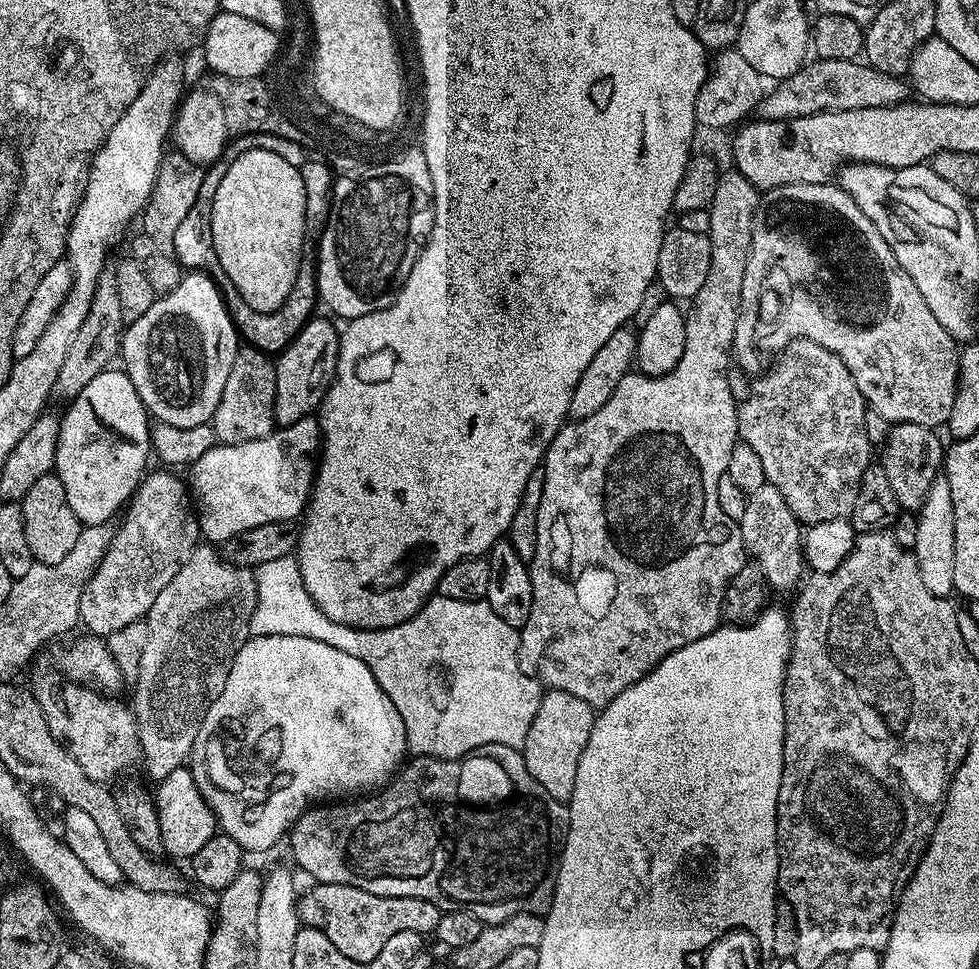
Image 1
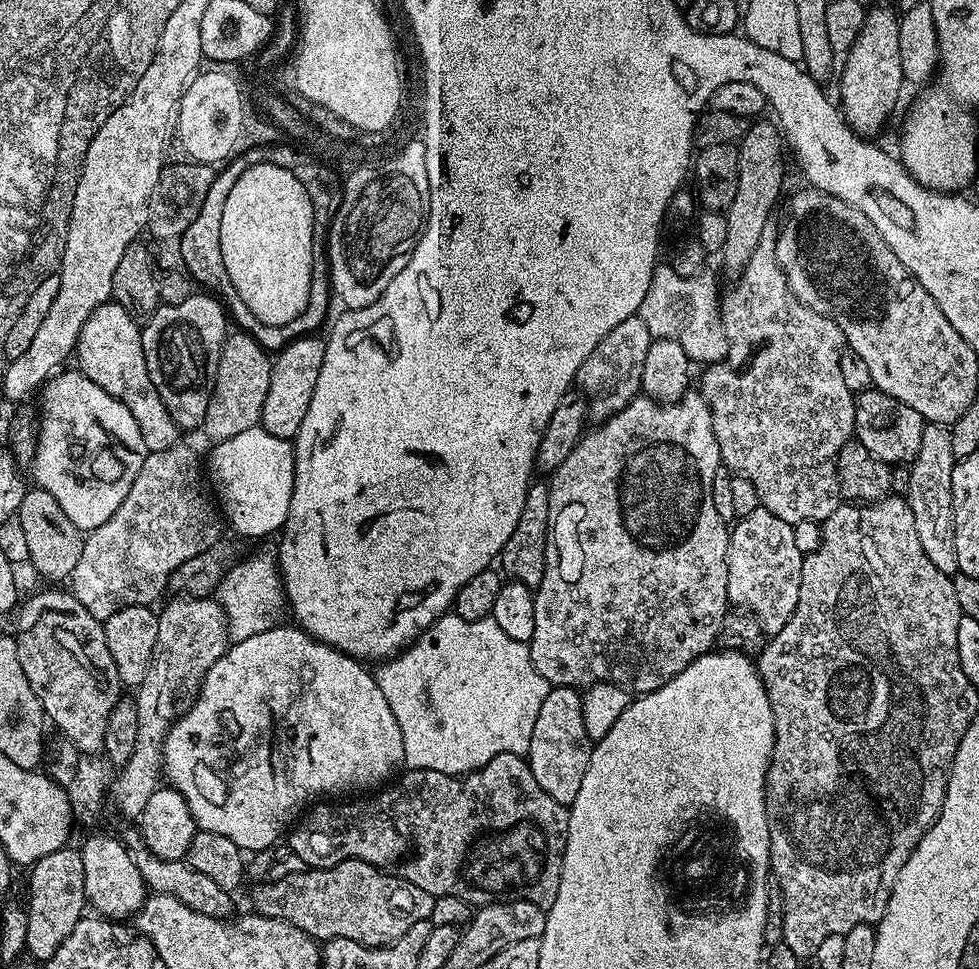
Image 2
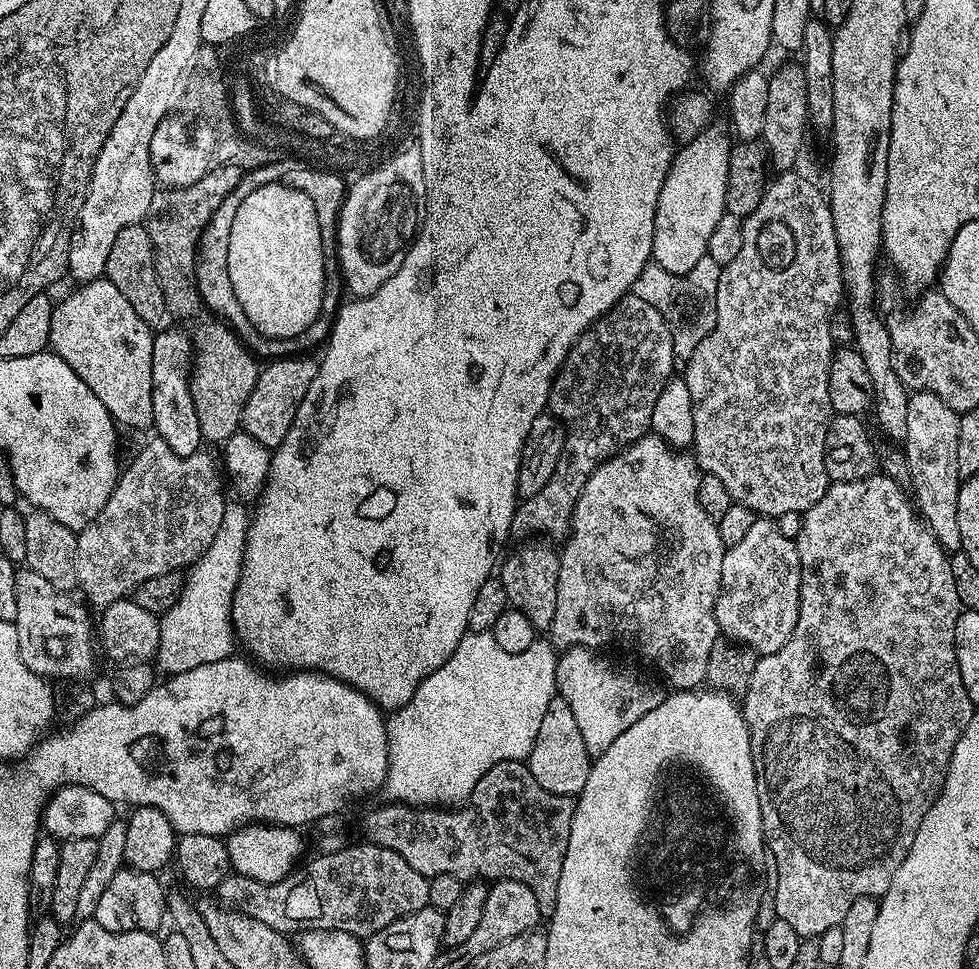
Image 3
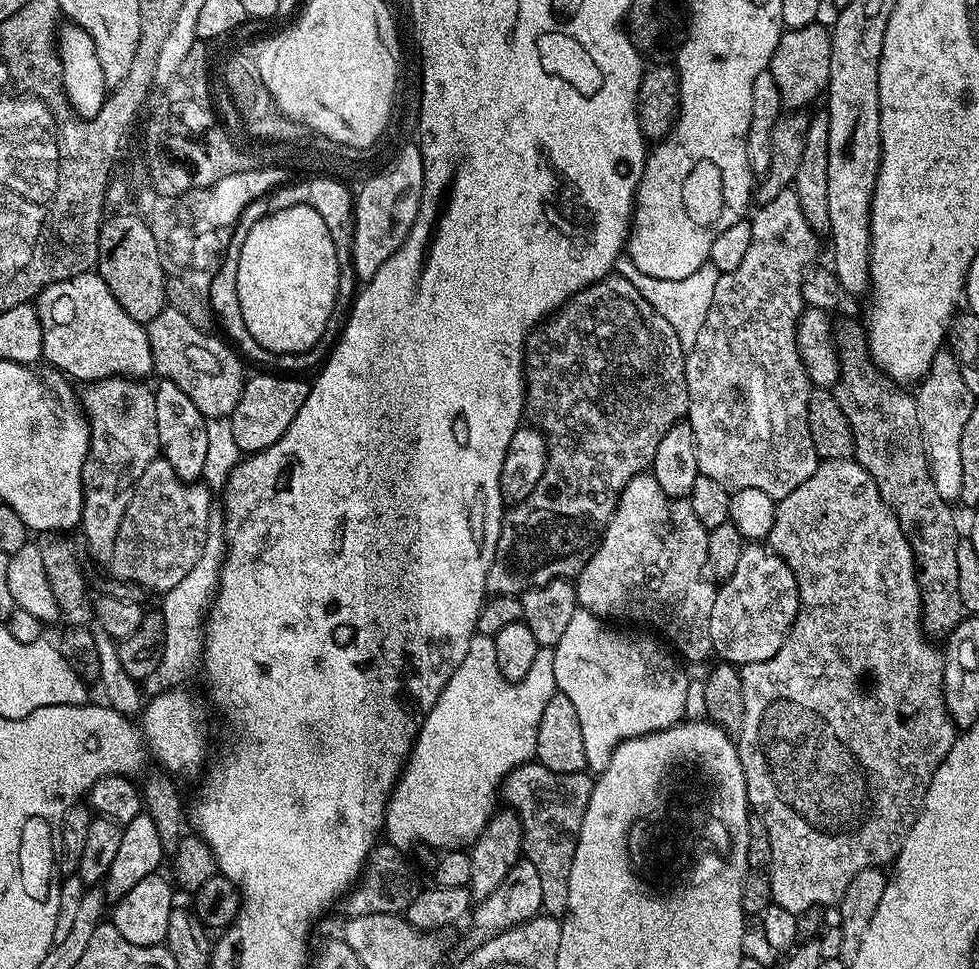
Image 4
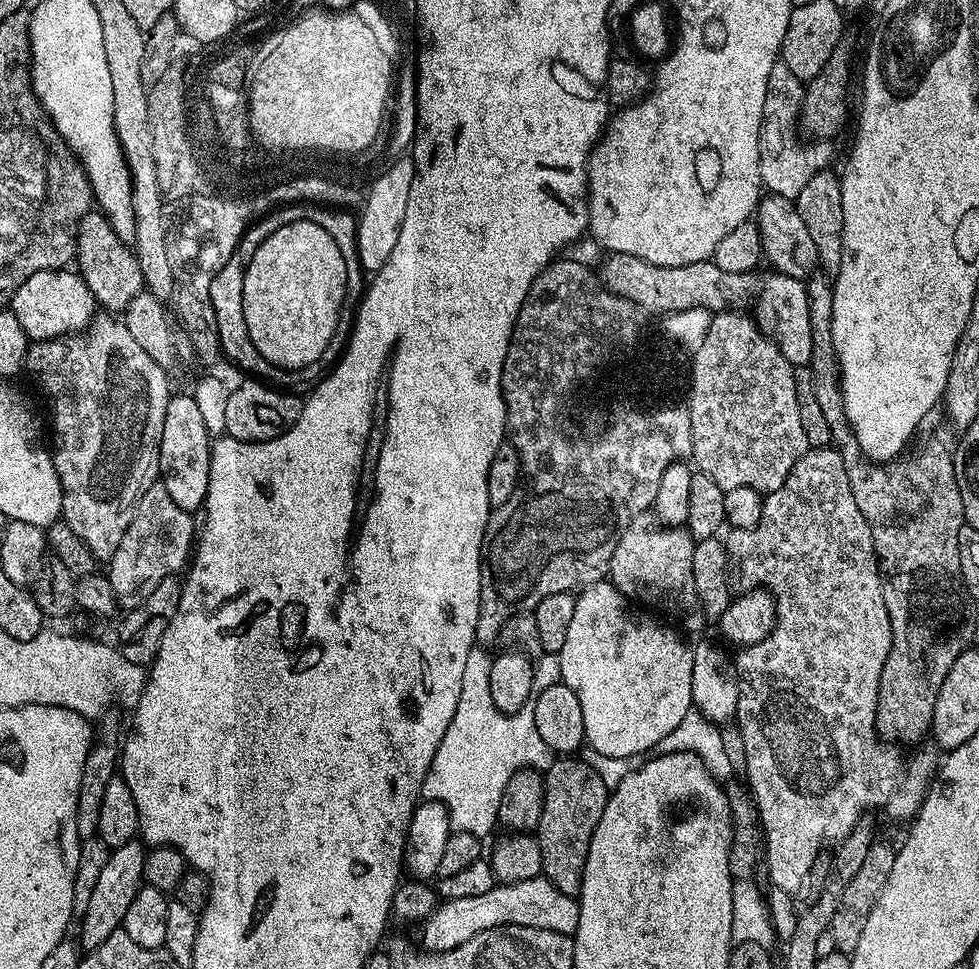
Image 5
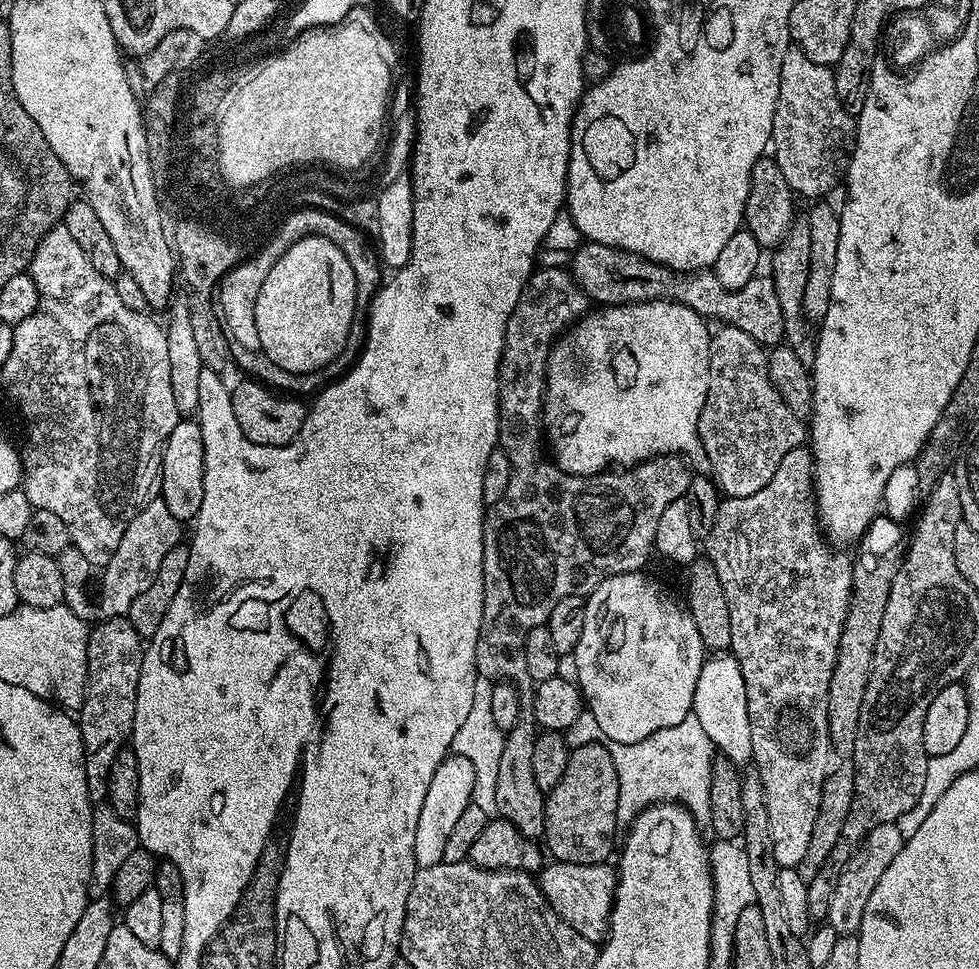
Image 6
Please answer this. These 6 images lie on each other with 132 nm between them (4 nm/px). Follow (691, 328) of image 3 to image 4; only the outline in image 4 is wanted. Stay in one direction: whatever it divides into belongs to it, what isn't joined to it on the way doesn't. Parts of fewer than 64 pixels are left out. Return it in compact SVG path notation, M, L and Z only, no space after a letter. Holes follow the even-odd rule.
M622 254L616 260L614 270L617 275L626 278L654 306L654 310L666 318L666 322L670 326L673 326L682 348L686 352L692 349L694 342L697 341L699 331L702 330L703 323L706 322L710 304L713 302L714 287L717 286L717 280L720 277L717 268L709 262L697 265L692 271L681 276L665 276L638 269L638 266L635 266L627 255Z

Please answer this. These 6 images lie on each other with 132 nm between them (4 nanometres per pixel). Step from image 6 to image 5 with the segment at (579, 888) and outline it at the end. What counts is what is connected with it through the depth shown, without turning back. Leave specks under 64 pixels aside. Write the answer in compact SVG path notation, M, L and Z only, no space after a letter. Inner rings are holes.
M543 874L530 878L526 882L501 884L486 890L486 894L478 894L470 898L444 900L423 921L424 944L429 953L449 952L462 942L474 938L474 934L485 932L491 928L501 928L507 924L526 926L538 930L554 930L563 936L572 936L578 926L580 905L577 897L562 894L558 886L554 886Z

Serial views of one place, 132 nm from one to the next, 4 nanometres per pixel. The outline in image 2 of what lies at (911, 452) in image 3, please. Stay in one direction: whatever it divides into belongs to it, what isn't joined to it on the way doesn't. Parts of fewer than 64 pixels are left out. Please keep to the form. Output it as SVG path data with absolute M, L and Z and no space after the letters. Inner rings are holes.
M925 423L922 446L918 446L918 454L909 467L909 492L906 499L914 514L914 526L918 529L922 550L926 550L926 558L930 558L930 562L947 576L952 576L958 569L952 519L948 517L948 508L952 504L950 478L956 461L951 431L942 424Z

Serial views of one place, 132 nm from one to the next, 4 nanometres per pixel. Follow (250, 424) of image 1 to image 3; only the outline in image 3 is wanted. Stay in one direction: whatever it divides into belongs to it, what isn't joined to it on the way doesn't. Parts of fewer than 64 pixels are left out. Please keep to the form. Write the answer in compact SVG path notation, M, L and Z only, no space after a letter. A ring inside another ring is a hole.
M212 323L214 324L204 324L194 332L190 394L198 410L201 437L205 441L223 442L235 432L241 431L240 419L244 413L246 398L250 398L250 390L254 390L258 360L227 324Z

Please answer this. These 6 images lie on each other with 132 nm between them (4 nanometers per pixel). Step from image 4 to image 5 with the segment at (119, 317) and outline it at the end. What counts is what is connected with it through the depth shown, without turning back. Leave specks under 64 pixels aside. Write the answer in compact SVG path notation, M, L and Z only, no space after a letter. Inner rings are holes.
M38 270L38 274L30 274L18 290L14 290L10 301L10 311L14 318L18 318L22 330L26 330L29 341L54 340L57 336L79 334L92 323L98 312L95 298L90 294L86 282L75 271L72 270Z

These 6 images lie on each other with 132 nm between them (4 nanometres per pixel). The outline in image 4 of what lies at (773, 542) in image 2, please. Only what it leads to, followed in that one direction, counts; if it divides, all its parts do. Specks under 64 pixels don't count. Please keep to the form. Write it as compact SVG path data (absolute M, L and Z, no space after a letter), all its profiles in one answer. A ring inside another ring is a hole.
M749 543L742 550L742 558L738 558L734 574L716 589L714 610L710 610L713 653L723 663L737 666L774 658L799 609L800 591L790 566L763 543Z

